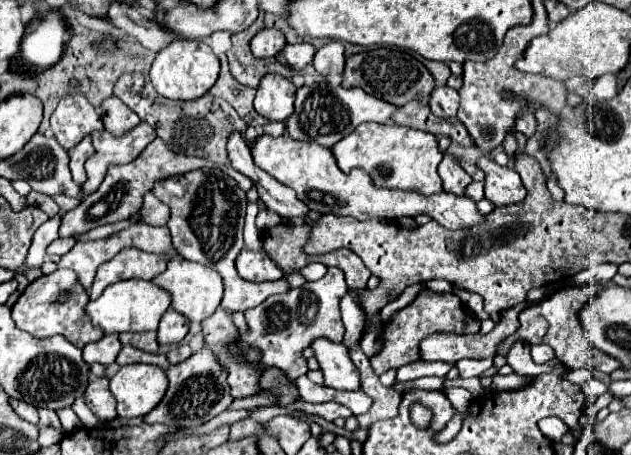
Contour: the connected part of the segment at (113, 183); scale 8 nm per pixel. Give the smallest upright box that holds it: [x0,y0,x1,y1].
[60,137,216,237]

